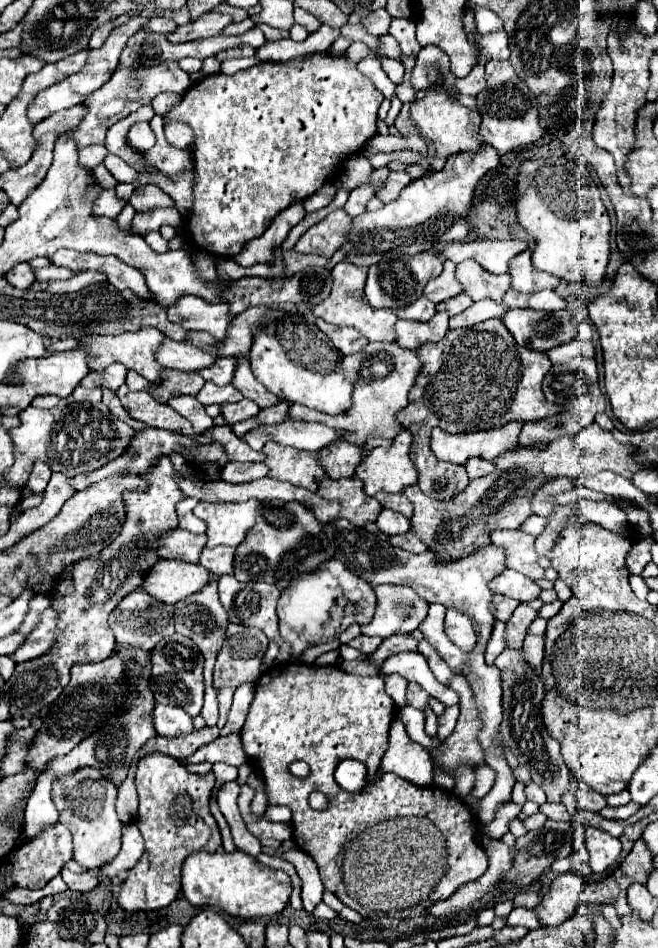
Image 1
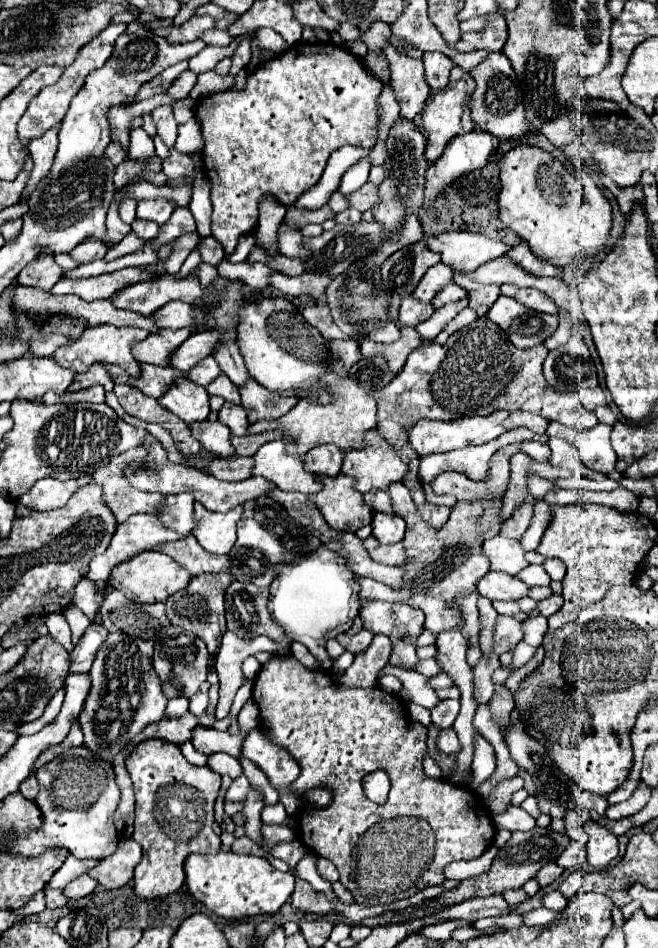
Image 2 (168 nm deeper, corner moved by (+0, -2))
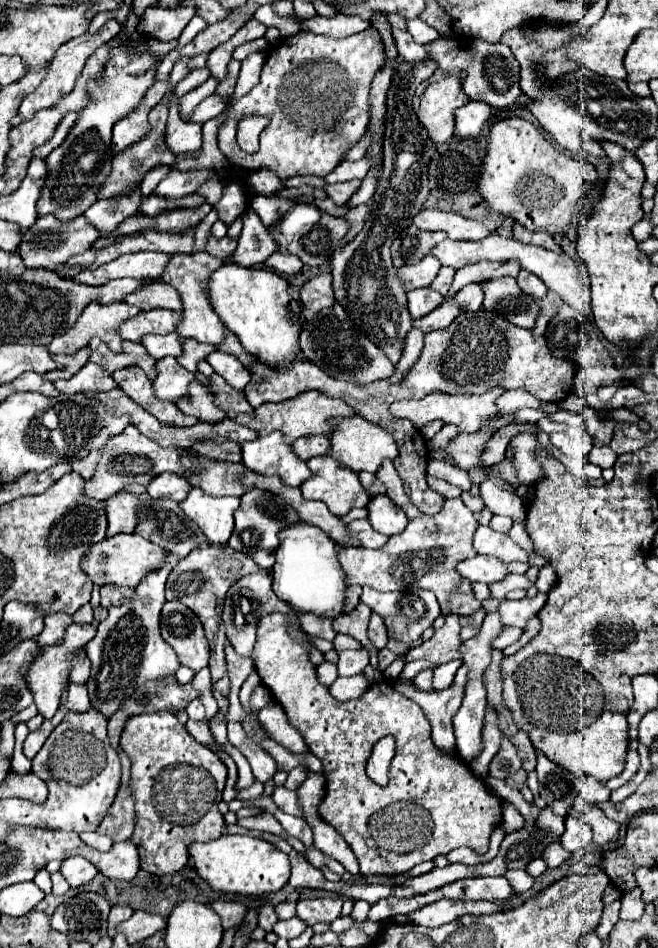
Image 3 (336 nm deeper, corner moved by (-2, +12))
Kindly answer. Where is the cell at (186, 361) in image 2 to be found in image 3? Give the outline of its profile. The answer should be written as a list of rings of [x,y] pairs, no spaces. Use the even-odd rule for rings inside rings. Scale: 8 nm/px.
[[[171,332],[171,334],[165,334],[165,336],[151,336],[151,334],[145,334],[141,338],[141,344],[147,348],[147,352],[161,360],[165,356],[179,356],[181,354],[181,344],[183,344],[183,338],[177,334],[177,332]]]

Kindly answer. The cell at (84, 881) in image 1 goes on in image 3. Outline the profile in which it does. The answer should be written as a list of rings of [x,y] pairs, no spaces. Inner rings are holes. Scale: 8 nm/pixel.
[[[69,856],[61,864],[61,874],[65,876],[65,880],[73,888],[79,888],[79,886],[83,886],[95,878],[97,868],[89,860],[85,860],[83,856]]]

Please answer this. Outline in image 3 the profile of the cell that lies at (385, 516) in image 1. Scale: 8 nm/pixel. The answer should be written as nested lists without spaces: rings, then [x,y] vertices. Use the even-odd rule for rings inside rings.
[[[385,494],[373,496],[367,504],[367,510],[369,510],[371,526],[385,536],[401,534],[407,526],[405,512],[393,500],[389,500]]]

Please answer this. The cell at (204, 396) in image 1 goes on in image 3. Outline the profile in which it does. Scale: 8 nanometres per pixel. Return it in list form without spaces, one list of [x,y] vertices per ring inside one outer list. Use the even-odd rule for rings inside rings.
[[[215,350],[215,352],[211,352],[205,360],[207,360],[207,362],[213,366],[213,370],[215,370],[219,376],[223,376],[235,390],[243,390],[243,388],[249,384],[249,380],[251,380],[249,370],[247,370],[235,356],[231,356],[231,354],[225,354],[225,352]]]

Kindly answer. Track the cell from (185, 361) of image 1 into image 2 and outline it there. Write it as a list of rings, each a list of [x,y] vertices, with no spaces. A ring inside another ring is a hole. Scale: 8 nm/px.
[[[181,328],[181,330],[159,330],[155,334],[149,334],[147,340],[137,342],[133,346],[133,354],[137,356],[139,362],[155,364],[155,366],[169,366],[173,352],[181,346],[191,336],[191,328]]]

